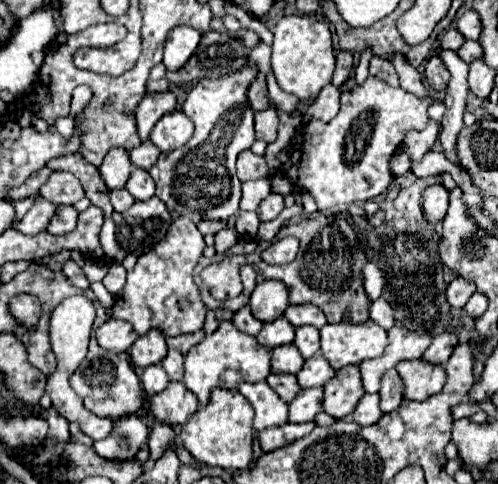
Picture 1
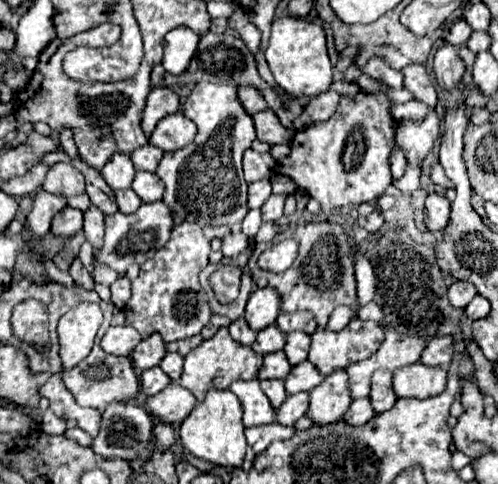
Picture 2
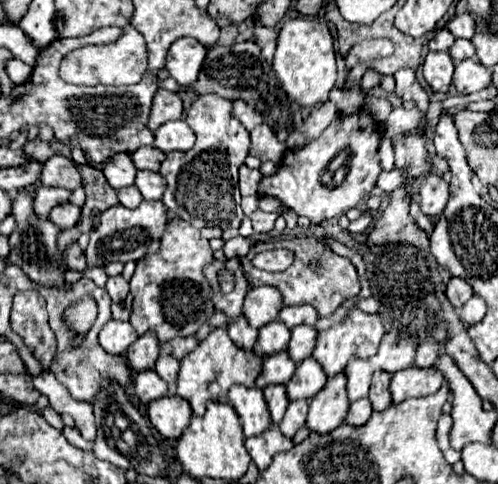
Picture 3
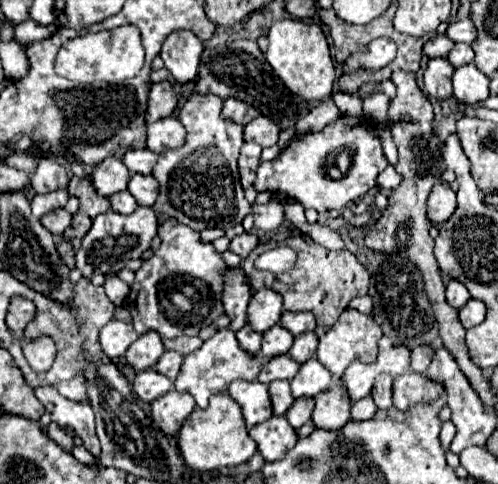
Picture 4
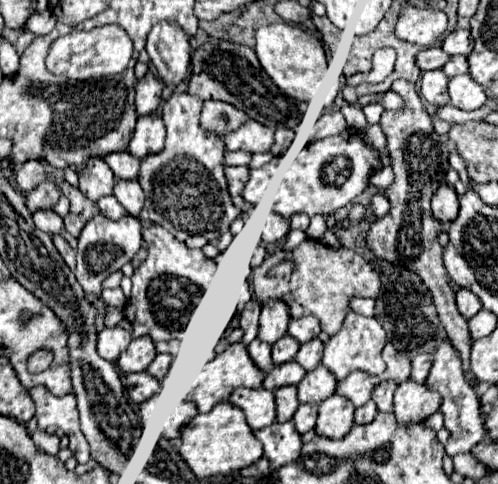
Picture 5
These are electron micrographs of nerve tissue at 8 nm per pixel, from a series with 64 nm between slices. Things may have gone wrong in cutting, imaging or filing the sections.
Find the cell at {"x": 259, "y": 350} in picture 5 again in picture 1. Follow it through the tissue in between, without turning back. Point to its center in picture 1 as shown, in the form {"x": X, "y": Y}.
{"x": 247, "y": 323}

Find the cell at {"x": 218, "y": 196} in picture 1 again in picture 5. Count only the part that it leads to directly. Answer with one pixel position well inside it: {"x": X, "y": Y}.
{"x": 183, "y": 193}

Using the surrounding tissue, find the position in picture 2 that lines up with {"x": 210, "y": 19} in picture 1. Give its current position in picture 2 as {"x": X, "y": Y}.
{"x": 207, "y": 17}

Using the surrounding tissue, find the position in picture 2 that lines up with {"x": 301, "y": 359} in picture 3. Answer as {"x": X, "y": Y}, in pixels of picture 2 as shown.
{"x": 296, "y": 363}

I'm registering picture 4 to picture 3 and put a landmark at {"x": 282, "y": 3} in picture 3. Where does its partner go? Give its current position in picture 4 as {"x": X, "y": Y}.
{"x": 276, "y": 2}

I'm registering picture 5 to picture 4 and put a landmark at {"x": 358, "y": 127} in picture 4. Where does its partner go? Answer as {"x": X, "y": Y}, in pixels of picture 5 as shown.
{"x": 361, "y": 133}

